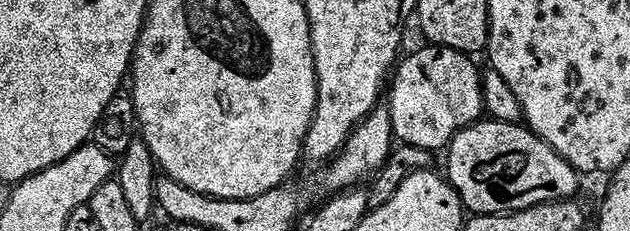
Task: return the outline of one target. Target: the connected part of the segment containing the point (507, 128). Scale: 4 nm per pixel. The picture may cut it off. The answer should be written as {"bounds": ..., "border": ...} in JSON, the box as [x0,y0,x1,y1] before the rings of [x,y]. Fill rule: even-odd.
{"bounds":[450,118,574,213],"border":[[[483,118],[479,123],[482,128],[466,131],[466,136],[460,136],[462,140],[455,140],[456,168],[450,181],[459,192],[461,201],[473,208],[473,213],[497,213],[501,209],[513,211],[550,198],[564,200],[570,184],[574,184],[568,162],[519,123],[495,118]]]}

